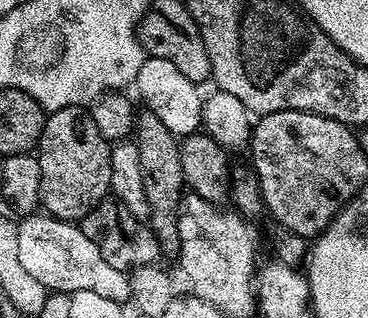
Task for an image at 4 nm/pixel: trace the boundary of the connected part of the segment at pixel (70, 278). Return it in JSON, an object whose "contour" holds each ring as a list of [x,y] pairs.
{"contour":[[[29,214],[25,221],[17,224],[19,234],[19,263],[49,292],[64,292],[72,294],[79,290],[91,290],[103,298],[111,298],[118,302],[130,299],[129,278],[120,272],[83,234],[83,230],[76,223],[67,220],[57,220],[48,214]]]}

